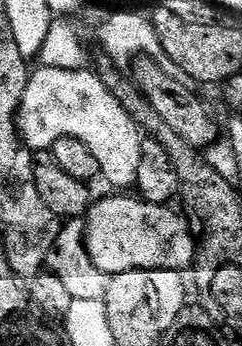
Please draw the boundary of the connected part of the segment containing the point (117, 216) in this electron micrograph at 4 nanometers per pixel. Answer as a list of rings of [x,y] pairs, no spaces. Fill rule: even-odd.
[[[138,195],[98,201],[85,214],[85,244],[89,259],[102,273],[114,275],[134,269],[187,271],[194,266],[197,237],[182,212],[174,213],[170,204],[158,205]]]

